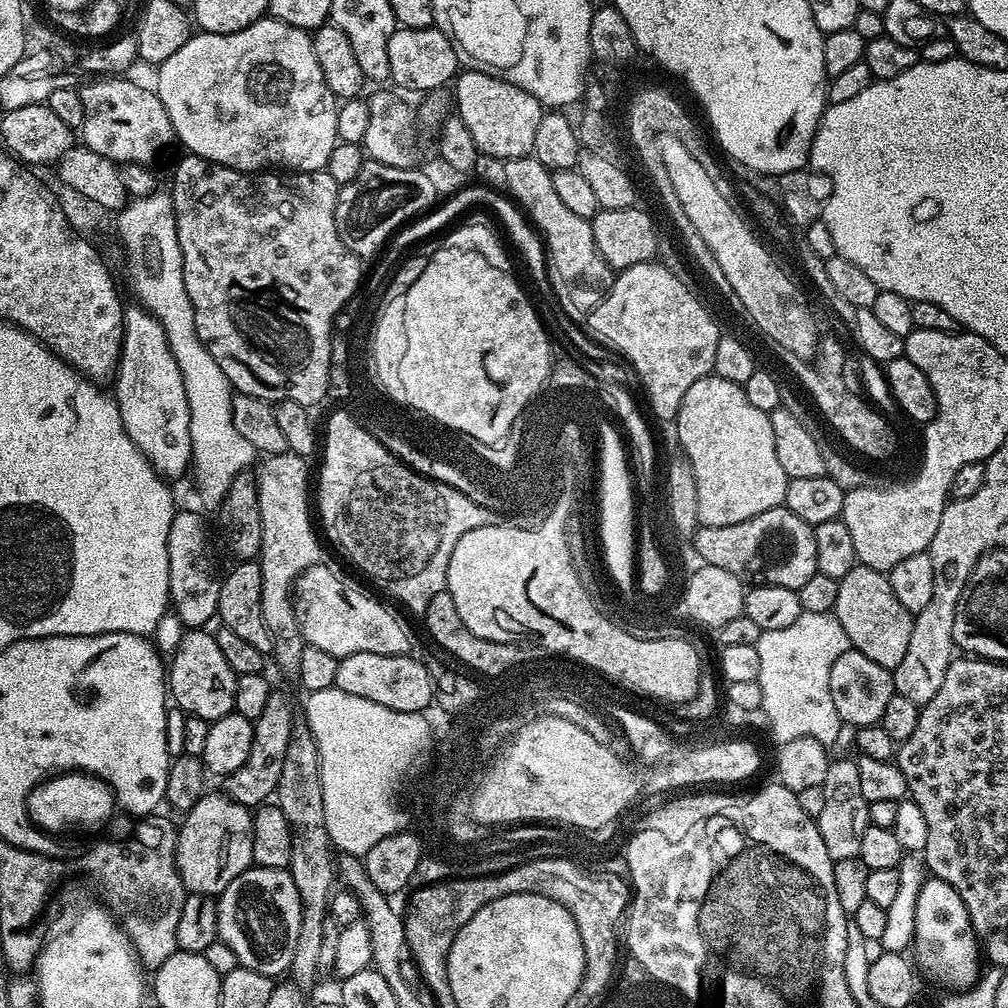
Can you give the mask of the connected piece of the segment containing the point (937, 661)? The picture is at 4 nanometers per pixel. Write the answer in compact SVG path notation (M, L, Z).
M929 602L926 610L915 613L910 646L906 646L902 662L898 662L898 666L892 672L897 697L905 696L910 703L916 704L915 706L923 706L930 698L934 698L934 694L938 694L938 686L942 686L942 678L946 678L946 670L954 659L952 631L955 609L932 608L932 603Z

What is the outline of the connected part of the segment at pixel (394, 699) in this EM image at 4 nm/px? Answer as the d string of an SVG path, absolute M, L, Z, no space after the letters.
M355 652L343 657L337 666L335 687L346 690L346 694L358 694L358 698L366 698L378 706L390 706L390 710L399 712L419 712L427 704L433 703L432 693L428 689L428 679L433 675L420 660L415 660L412 654L402 656L387 656L386 654L370 654Z

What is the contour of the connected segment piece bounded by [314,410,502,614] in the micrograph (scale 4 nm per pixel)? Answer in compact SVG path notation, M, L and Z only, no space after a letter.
M340 410L329 418L328 433L322 436L322 452L323 448L320 485L314 488L314 508L318 513L323 539L328 539L366 579L373 580L386 595L393 596L410 611L423 614L426 606L430 606L430 598L447 589L450 554L454 554L456 539L462 538L462 534L470 534L470 530L501 523L501 513L480 505L477 500L470 499L466 493L460 493L450 485L409 468L378 438L368 433L347 410Z

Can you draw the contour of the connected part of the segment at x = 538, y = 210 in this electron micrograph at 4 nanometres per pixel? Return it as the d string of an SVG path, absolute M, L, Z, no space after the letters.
M529 154L527 156L523 156L522 158L514 158L513 160L503 161L502 168L504 168L504 184L508 187L508 192L513 201L522 209L524 216L530 221L532 228L536 230L540 239L543 241L544 245L544 256L545 262L547 264L548 270L548 278L550 282L550 286L553 287L553 294L555 303L560 303L559 311L569 316L572 320L577 322L587 321L589 314L593 312L599 306L602 301L604 301L604 296L608 293L608 291L612 288L612 281L614 279L614 270L609 266L605 260L603 260L600 256L599 250L596 248L596 243L594 242L594 230L592 229L592 221L587 220L586 218L578 218L578 214L574 214L571 210L565 206L563 202L558 199L558 194L554 190L554 182L552 181L552 172L548 169L546 165L542 162L538 162L536 157Z

